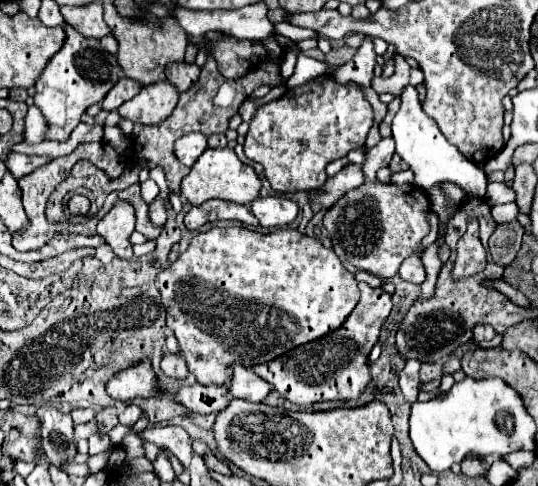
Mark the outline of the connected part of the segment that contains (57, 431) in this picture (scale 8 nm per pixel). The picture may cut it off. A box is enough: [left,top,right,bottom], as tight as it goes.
[36,406,76,468]

